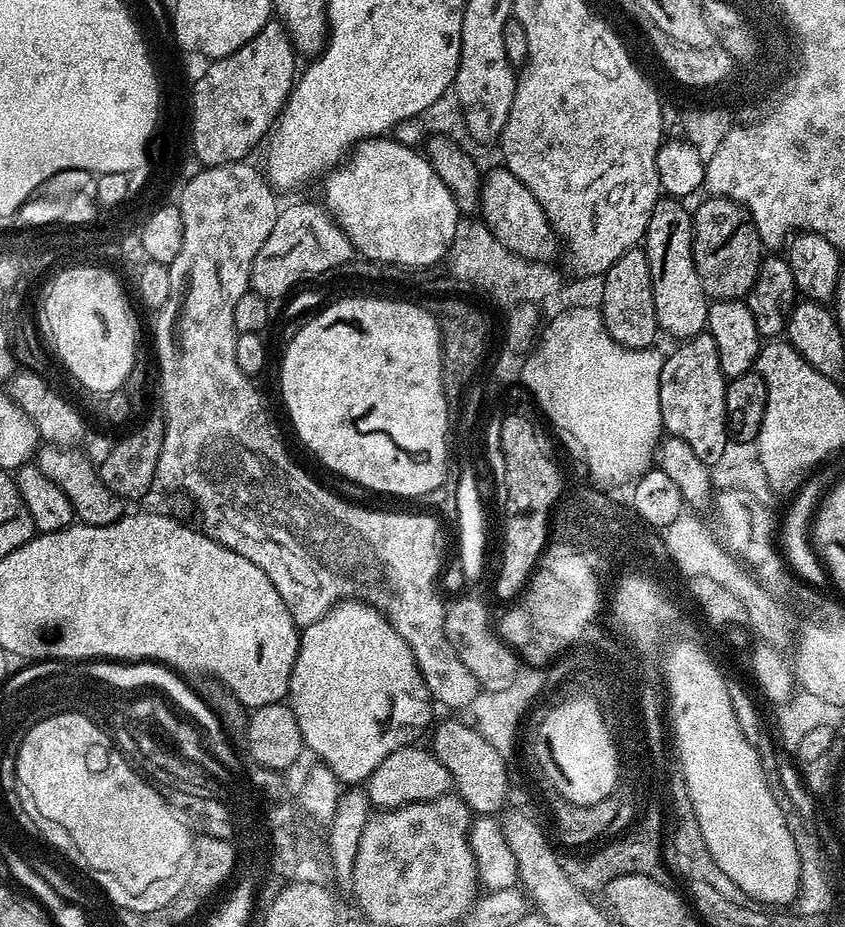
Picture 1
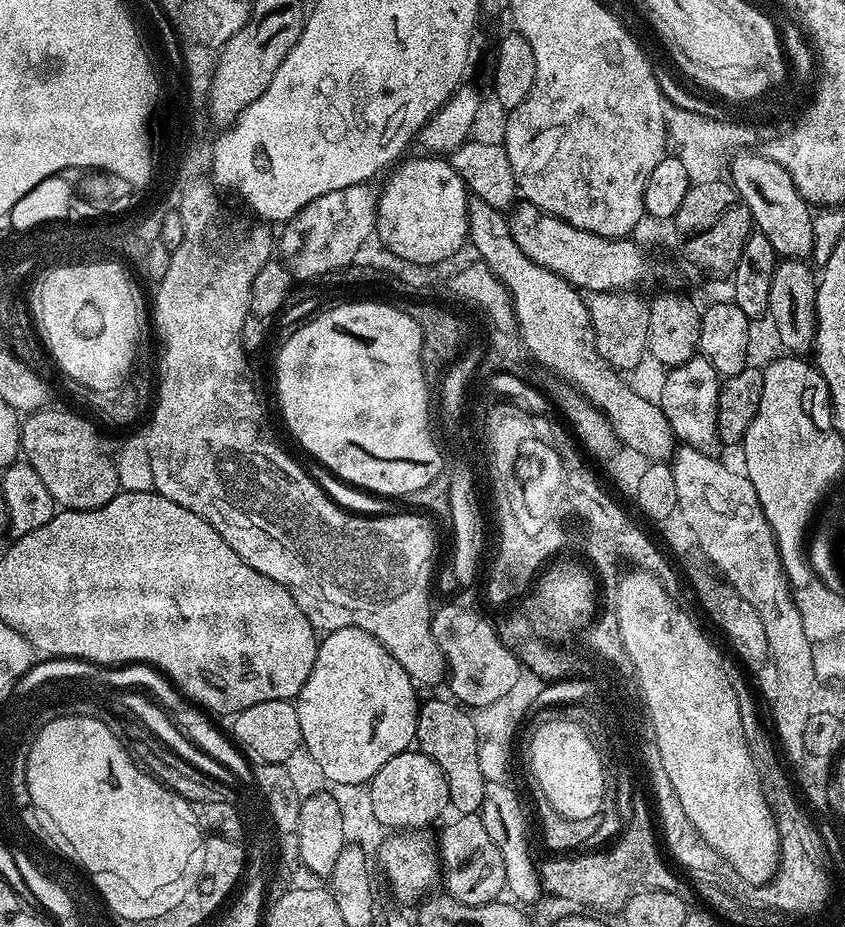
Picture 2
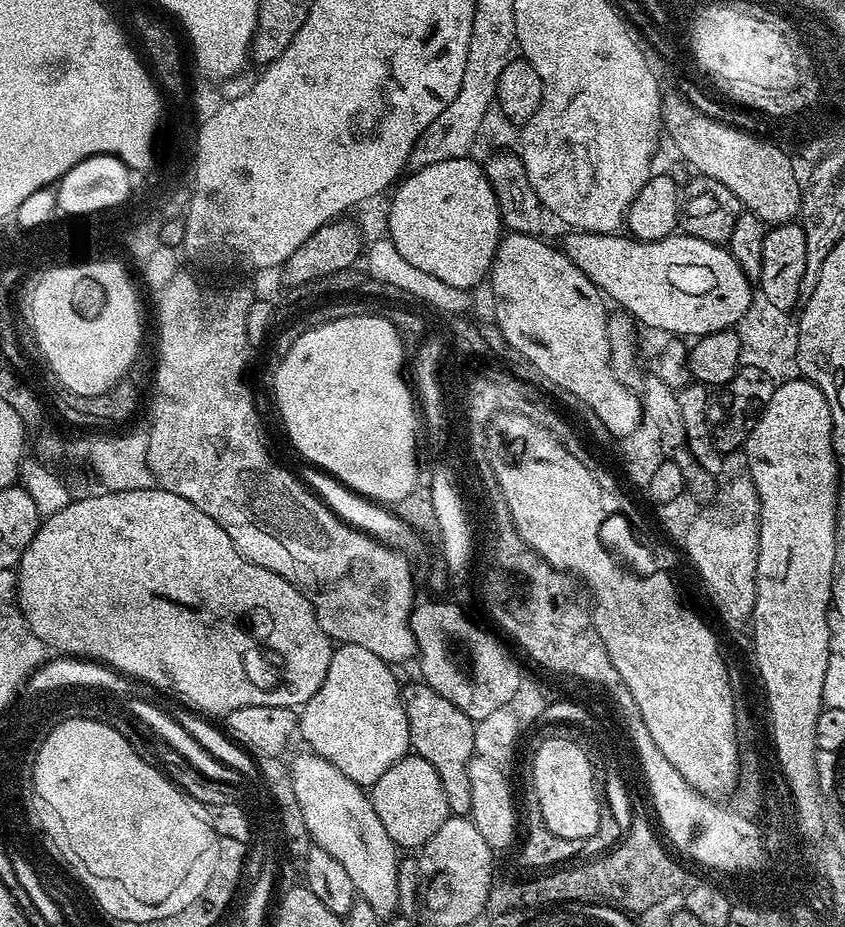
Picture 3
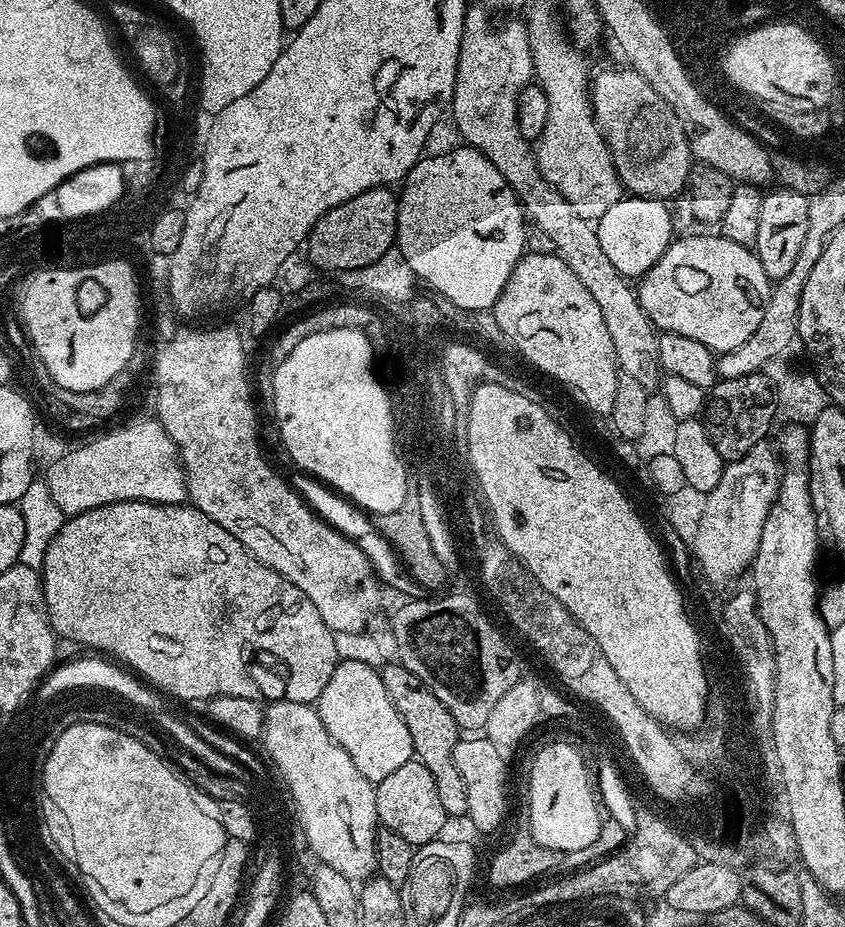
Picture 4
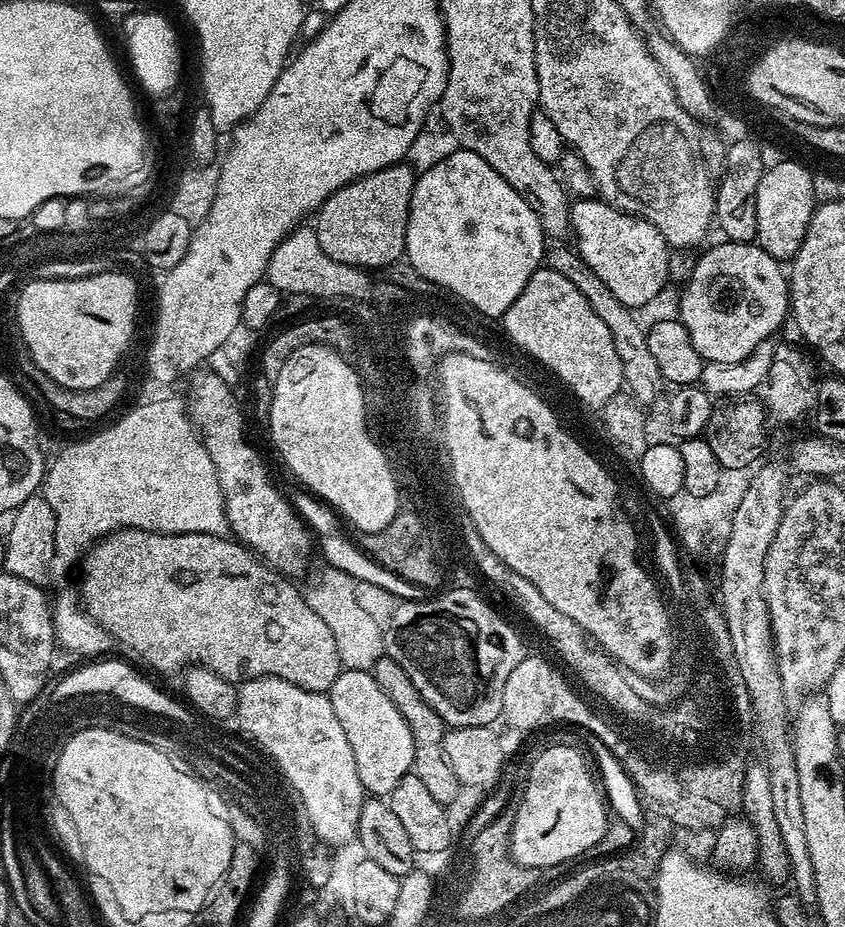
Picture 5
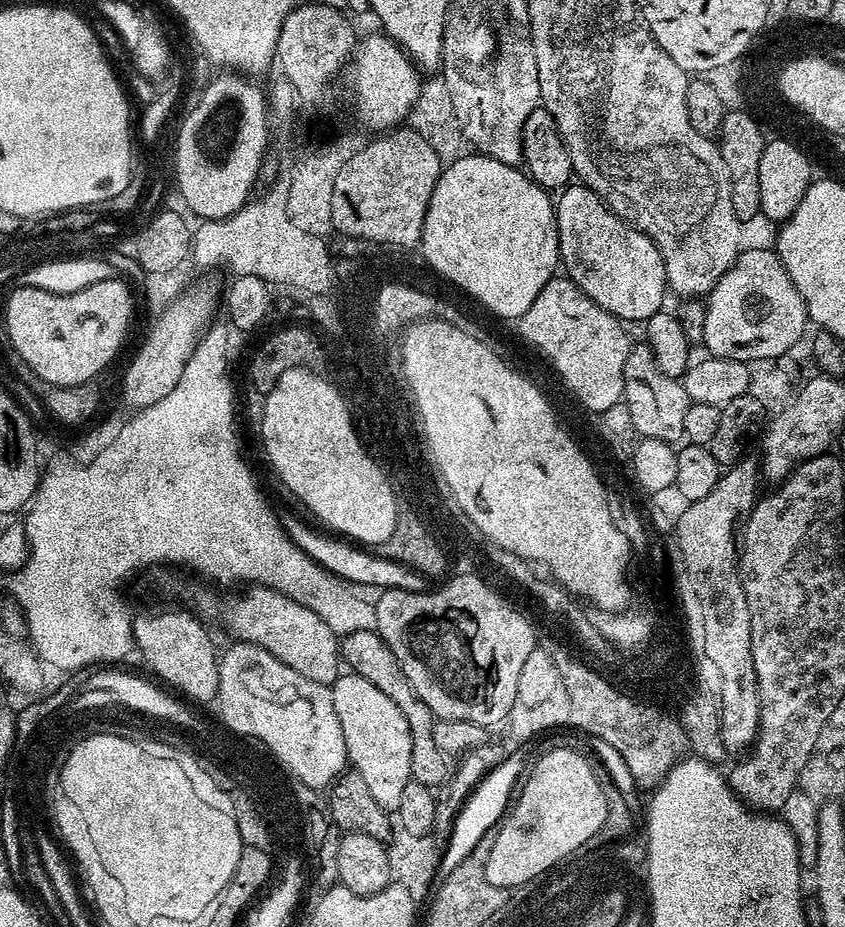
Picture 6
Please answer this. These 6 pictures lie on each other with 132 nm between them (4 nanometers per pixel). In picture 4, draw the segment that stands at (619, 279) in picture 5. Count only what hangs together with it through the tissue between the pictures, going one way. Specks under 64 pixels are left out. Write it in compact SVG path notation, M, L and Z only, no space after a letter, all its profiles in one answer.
M628 194L614 202L614 206L610 206L610 210L606 210L606 214L602 214L602 218L595 221L598 242L606 258L610 258L614 270L618 270L618 274L625 278L645 276L654 266L654 262L662 258L662 254L674 239L672 211L665 201Z

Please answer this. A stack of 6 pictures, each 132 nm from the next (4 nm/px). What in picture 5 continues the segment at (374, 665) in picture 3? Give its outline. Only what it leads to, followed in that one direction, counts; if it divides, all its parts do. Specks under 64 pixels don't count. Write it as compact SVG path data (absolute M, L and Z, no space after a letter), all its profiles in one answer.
M341 671L326 695L334 706L334 714L338 714L338 722L342 722L350 750L354 750L358 778L365 793L376 798L387 797L394 786L398 786L398 782L412 771L414 738L410 738L406 718L402 718L402 714L398 714L398 706L382 694L382 686L374 682L371 672Z

